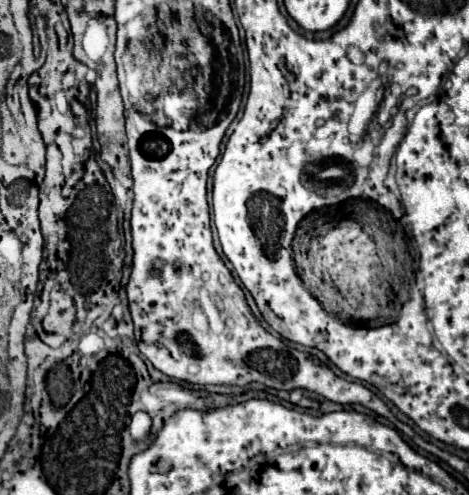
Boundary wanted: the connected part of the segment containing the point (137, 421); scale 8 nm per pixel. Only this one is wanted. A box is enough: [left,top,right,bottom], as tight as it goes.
[130,412,150,440]

